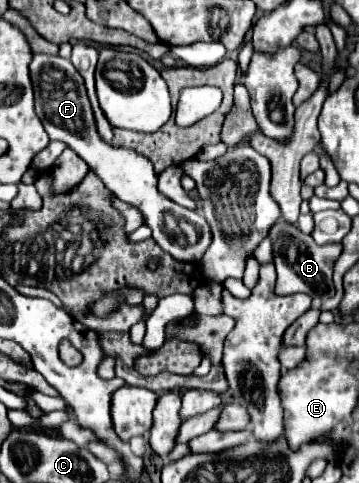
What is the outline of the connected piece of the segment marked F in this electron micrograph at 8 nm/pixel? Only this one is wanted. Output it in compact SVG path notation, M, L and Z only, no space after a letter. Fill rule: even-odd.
M34 53L34 59L30 63L30 77L36 93L36 115L42 119L50 141L62 141L70 145L70 149L74 149L96 171L102 183L120 201L136 205L146 215L146 225L152 229L154 241L166 253L170 253L178 261L200 261L212 239L206 219L200 213L170 203L170 199L158 195L158 179L154 175L150 159L136 153L134 149L110 147L100 139L82 77L78 75L70 59Z

